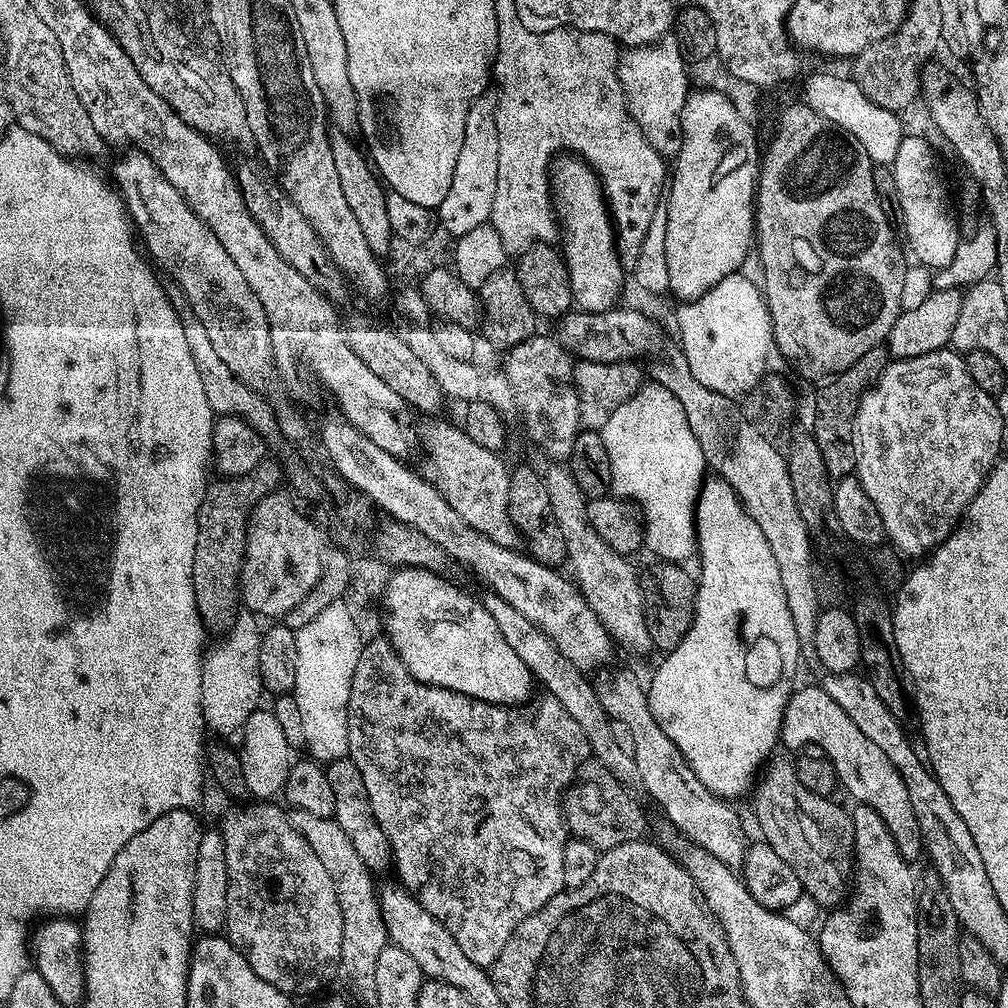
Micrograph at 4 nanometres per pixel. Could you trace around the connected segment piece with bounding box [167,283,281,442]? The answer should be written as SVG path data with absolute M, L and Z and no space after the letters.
M169 283L167 289L170 302L182 322L182 331L186 333L186 343L190 345L194 366L198 366L198 375L202 378L202 391L206 393L206 402L210 402L213 413L217 417L241 416L255 432L264 437L265 441L272 442L272 439L279 437L281 435L280 427L276 425L273 405L271 403L268 405L261 393L246 386L232 373L230 366L226 366L226 362L222 362L222 358L218 358L214 345L210 343L210 338L206 334L206 329L202 327L202 322L198 322L186 294L182 294L180 287L177 284Z

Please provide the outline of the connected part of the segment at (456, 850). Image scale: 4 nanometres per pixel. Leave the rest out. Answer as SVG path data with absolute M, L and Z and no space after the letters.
M380 634L377 640L369 639L367 643L365 643L362 654L358 658L358 667L354 670L354 682L350 686L350 702L348 703L348 756L354 762L354 766L358 766L358 770L362 770L362 782L366 782L366 794L370 794L370 806L374 810L374 818L382 826L382 830L386 834L386 838L392 847L392 863L394 865L394 872L400 875L397 876L399 883L403 884L404 887L415 896L417 902L419 902L431 916L438 922L442 922L442 926L446 926L446 930L450 930L454 942L458 942L458 946L462 946L462 954L466 954L466 958L470 958L470 962L474 962L479 968L485 970L491 969L493 962L496 961L498 954L506 946L506 942L509 938L514 934L516 927L519 926L527 916L540 911L542 906L546 906L546 902L550 902L550 898L554 898L559 892L565 891L564 879L562 878L562 850L566 846L566 842L570 839L570 833L564 823L562 797L564 793L572 787L586 760L586 745L584 742L584 735L582 734L582 726L578 726L578 722L574 722L574 718L570 718L570 714L566 714L566 710L560 705L558 698L554 698L547 694L537 695L535 699L523 706L505 706L503 704L491 704L490 702L475 700L466 694L458 694L449 688L434 688L426 684L417 684L416 679L410 674L410 670L406 670L406 666L402 662L400 655L396 653L392 645L389 644L387 635Z

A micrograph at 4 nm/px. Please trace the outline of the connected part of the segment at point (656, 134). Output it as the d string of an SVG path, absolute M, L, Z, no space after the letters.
M667 36L659 44L628 48L623 52L618 58L617 72L628 113L657 153L665 158L675 157L681 148L681 110L690 91L679 40Z

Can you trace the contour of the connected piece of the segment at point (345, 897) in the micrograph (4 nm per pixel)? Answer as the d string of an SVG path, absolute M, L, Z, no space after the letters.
M293 811L290 819L292 825L310 842L314 854L318 854L322 866L326 866L336 887L338 902L342 910L340 967L343 975L348 975L353 990L368 1003L368 1006L375 1005L378 954L382 954L382 950L388 947L390 941L380 913L378 884L372 881L373 873L362 862L362 858L358 858L358 850L354 850L350 838L346 838L346 830L342 830L342 826L338 826L335 819L327 820L318 818L318 814L298 811Z

